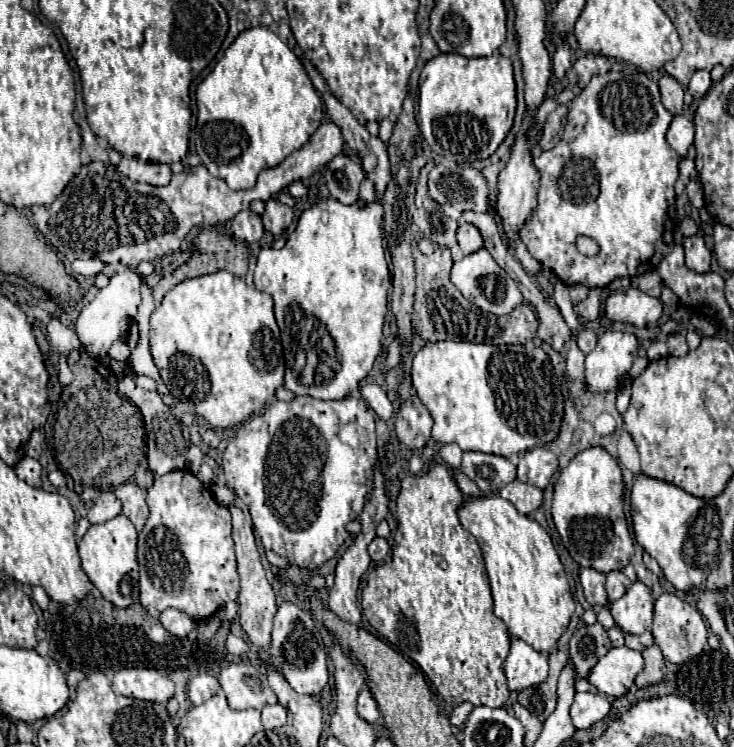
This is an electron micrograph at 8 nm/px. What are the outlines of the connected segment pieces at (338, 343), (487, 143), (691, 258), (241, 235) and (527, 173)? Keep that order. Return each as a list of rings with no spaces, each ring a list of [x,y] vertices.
[[[334,198],[320,200],[316,206],[310,210],[304,210],[296,230],[290,234],[286,240],[286,246],[282,250],[262,250],[258,256],[258,264],[254,270],[254,284],[260,292],[268,292],[274,298],[274,312],[276,312],[276,322],[282,332],[282,346],[284,346],[284,358],[286,358],[286,376],[284,376],[284,388],[290,390],[296,396],[312,396],[318,400],[342,400],[350,396],[354,390],[358,390],[360,382],[368,376],[368,372],[374,366],[376,356],[380,354],[380,340],[382,340],[382,328],[384,328],[384,316],[386,316],[386,296],[390,288],[390,270],[384,260],[384,248],[382,248],[382,232],[380,232],[380,222],[382,222],[384,211],[380,202],[374,202],[370,206],[362,206],[360,202],[352,206],[344,206],[336,202]]]
[[[438,54],[422,68],[418,98],[418,128],[432,152],[458,164],[484,160],[496,152],[512,128],[516,114],[516,82],[510,58],[496,54],[490,58],[466,58],[462,54]]]
[[[690,236],[684,238],[684,252],[686,252],[686,266],[698,274],[710,272],[712,266],[712,252],[704,246],[704,238]]]
[[[250,208],[242,210],[234,216],[234,220],[230,220],[230,228],[228,228],[228,236],[234,236],[240,242],[252,244],[258,242],[264,234],[264,226],[258,214],[254,214]]]
[[[518,138],[514,142],[512,148],[512,156],[506,164],[506,168],[500,172],[498,176],[498,196],[496,196],[496,210],[498,216],[502,218],[502,226],[508,234],[508,238],[512,234],[518,234],[520,226],[526,222],[526,218],[530,216],[530,212],[536,206],[536,192],[538,192],[538,170],[532,164],[532,156],[530,156],[530,140],[528,138]]]

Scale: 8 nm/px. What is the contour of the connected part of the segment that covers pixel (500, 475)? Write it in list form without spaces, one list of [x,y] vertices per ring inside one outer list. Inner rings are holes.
[[[464,452],[460,472],[464,472],[482,492],[488,494],[496,494],[516,478],[516,466],[508,458],[484,452]]]

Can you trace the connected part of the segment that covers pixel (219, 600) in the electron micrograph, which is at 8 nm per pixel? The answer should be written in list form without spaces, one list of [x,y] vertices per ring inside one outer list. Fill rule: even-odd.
[[[188,470],[156,476],[146,492],[146,504],[150,516],[138,534],[138,564],[140,604],[148,614],[158,616],[166,608],[176,608],[192,620],[206,620],[226,602],[236,600],[240,582],[228,508],[220,506]]]

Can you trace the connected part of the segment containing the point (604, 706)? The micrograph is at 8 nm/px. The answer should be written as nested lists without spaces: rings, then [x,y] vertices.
[[[592,692],[576,694],[574,704],[570,708],[572,722],[578,730],[590,728],[594,722],[602,720],[608,712],[610,712],[610,700],[600,694],[592,694]]]

